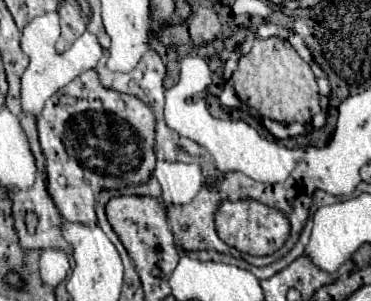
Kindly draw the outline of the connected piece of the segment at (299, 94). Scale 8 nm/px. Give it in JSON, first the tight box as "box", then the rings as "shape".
{"box":[232,36,322,124],"shape":[[[272,36],[268,40],[256,38],[252,50],[240,58],[238,70],[232,74],[232,80],[238,98],[246,106],[254,108],[260,116],[276,120],[280,124],[310,124],[312,116],[322,110],[316,76],[290,46],[290,42],[280,40],[278,36]]]}

